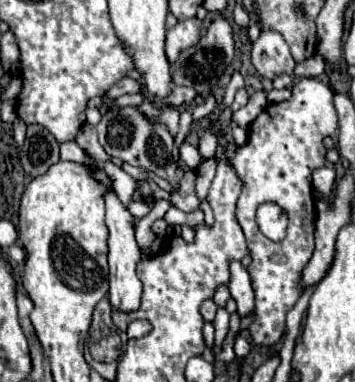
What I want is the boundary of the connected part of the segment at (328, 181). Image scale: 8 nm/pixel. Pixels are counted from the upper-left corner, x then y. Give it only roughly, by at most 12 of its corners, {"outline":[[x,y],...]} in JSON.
{"outline":[[322,166],[312,172],[312,184],[326,200],[334,186],[336,170]]}

